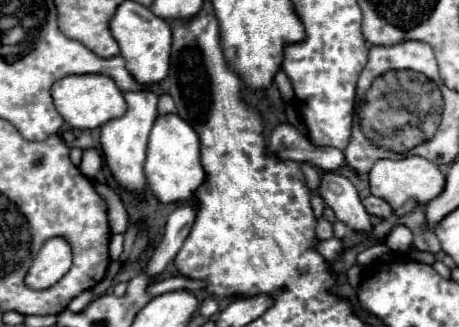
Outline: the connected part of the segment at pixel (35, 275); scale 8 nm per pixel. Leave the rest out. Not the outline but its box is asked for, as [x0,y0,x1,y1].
[25,237,71,289]

